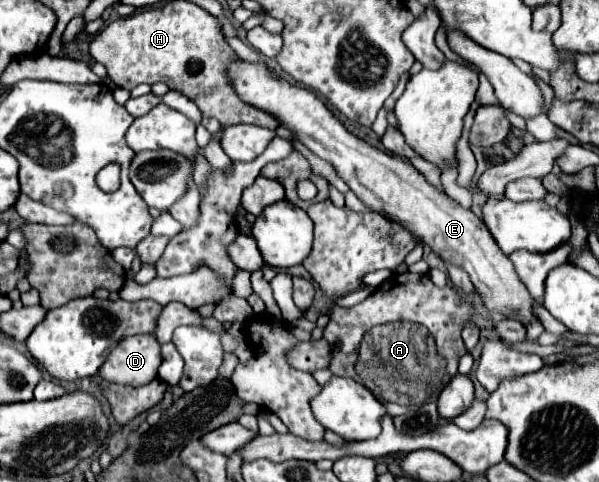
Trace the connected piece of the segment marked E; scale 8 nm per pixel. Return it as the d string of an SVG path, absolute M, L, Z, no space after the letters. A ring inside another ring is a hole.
M247 61L231 65L229 73L235 91L243 101L255 107L263 107L279 119L281 127L287 127L289 131L297 133L303 145L307 145L315 155L335 167L339 177L367 207L379 211L387 219L397 221L411 233L419 235L423 243L431 245L431 249L443 261L451 261L463 267L469 273L477 293L483 297L487 309L499 311L505 317L509 317L511 311L519 309L519 315L523 317L525 325L537 319L533 313L533 297L527 293L519 277L515 277L515 269L511 269L509 257L503 255L497 241L477 215L459 207L451 197L439 193L433 185L425 181L425 177L413 165L389 157L367 141L351 135L343 127L343 123L331 115L325 103L317 99L309 89L291 85L289 81L269 73L263 65Z

